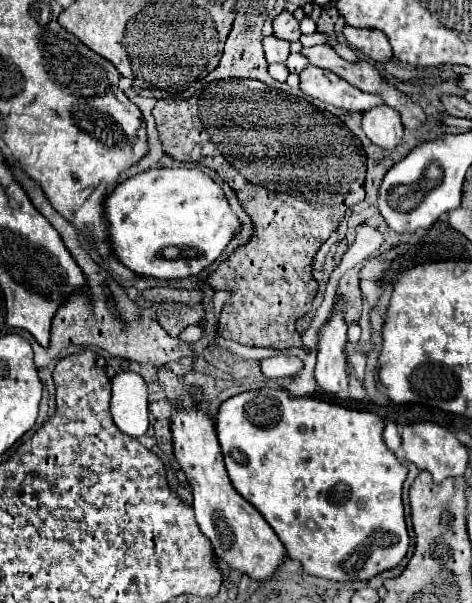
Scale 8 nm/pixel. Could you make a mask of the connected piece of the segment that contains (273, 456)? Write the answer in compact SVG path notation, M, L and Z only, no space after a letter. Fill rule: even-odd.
M263 387L259 391L247 391L247 393L227 399L219 407L215 427L217 427L217 437L223 449L225 467L231 477L233 487L239 491L239 495L243 495L251 505L257 507L257 511L267 519L267 523L273 527L273 531L285 545L287 555L291 559L301 561L301 567L305 573L313 577L321 577L321 579L331 579L331 581L369 581L375 575L389 571L403 561L403 557L409 551L409 531L405 525L405 509L403 509L403 481L407 477L407 467L399 463L395 453L385 445L383 441L385 423L381 417L377 417L375 413L347 409L347 407L319 401L313 397L291 397L285 389Z

